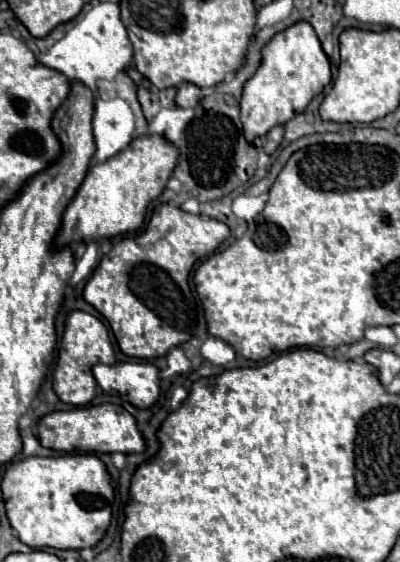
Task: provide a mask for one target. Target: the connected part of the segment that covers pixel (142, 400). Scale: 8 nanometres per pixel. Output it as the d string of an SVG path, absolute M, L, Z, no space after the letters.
M98 363L92 367L94 379L106 393L120 393L136 407L150 407L160 395L158 369L148 363Z

